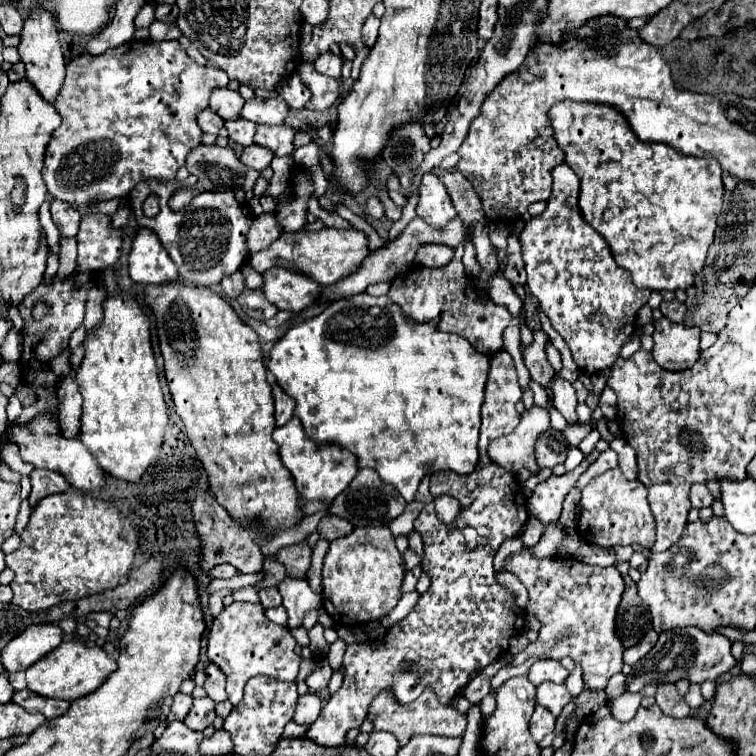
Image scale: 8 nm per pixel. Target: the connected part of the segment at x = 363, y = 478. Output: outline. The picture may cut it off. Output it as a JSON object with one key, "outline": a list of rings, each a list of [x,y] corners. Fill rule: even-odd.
{"outline":[[[363,468],[355,474],[351,484],[331,502],[331,506],[327,510],[317,512],[317,516],[321,518],[323,514],[333,514],[353,522],[353,526],[383,526],[389,520],[397,518],[405,510],[405,504],[407,502],[401,498],[401,494],[397,494],[397,490],[393,490],[393,486],[389,486],[387,482],[381,482],[375,470]]]}

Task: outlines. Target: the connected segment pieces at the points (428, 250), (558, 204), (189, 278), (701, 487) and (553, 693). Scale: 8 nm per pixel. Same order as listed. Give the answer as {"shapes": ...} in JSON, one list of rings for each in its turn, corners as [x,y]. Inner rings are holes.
{"shapes":[[[[429,244],[429,246],[421,246],[421,250],[417,250],[415,264],[439,268],[439,266],[445,266],[445,262],[449,262],[451,258],[453,258],[453,248],[441,246],[441,244]]],[[[559,164],[553,168],[553,192],[547,200],[547,208],[541,216],[533,216],[525,230],[519,236],[523,246],[523,260],[527,270],[527,286],[531,294],[537,298],[541,310],[551,320],[551,326],[563,336],[567,342],[575,364],[583,374],[593,374],[603,368],[611,368],[617,360],[621,346],[631,338],[635,330],[637,310],[647,304],[651,290],[639,290],[633,286],[631,276],[625,268],[617,266],[609,244],[585,222],[581,220],[579,202],[579,178],[567,166]]],[[[189,176],[183,182],[177,182],[177,180],[139,182],[133,188],[133,194],[129,194],[127,200],[129,200],[129,206],[131,206],[139,226],[147,226],[159,236],[163,248],[169,252],[171,260],[175,262],[181,280],[185,284],[195,284],[195,286],[213,286],[213,284],[219,284],[223,276],[237,272],[245,264],[245,260],[249,256],[249,250],[245,246],[245,234],[249,230],[253,214],[245,204],[239,204],[235,200],[235,194],[231,190],[225,190],[225,192],[209,192],[209,190],[199,192],[189,202],[191,210],[171,212],[169,206],[167,206],[169,196],[175,190],[179,190],[181,186],[189,186],[189,188],[195,186],[195,182],[197,180],[193,176]],[[149,194],[157,194],[161,198],[161,202],[159,202],[161,212],[153,218],[147,218],[141,210],[141,204],[145,202],[145,198]]],[[[693,484],[691,486],[691,506],[693,508],[703,508],[703,506],[711,506],[713,496],[709,494],[709,490],[705,488],[705,484]]],[[[543,682],[541,686],[537,686],[537,704],[545,706],[553,716],[559,716],[569,700],[571,694],[565,690],[565,686],[553,682]]]]}

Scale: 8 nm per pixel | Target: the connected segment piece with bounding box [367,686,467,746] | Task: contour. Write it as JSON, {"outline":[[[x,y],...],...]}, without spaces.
{"outline":[[[427,686],[423,690],[423,694],[411,704],[401,704],[397,702],[397,698],[393,696],[393,690],[381,690],[381,694],[377,694],[377,698],[373,698],[371,706],[369,706],[369,720],[373,722],[375,730],[385,730],[391,732],[399,744],[407,744],[411,736],[417,734],[441,734],[441,736],[463,736],[465,726],[467,726],[467,716],[459,714],[457,710],[453,710],[451,706],[443,706],[439,704],[439,700],[435,698],[433,690]]]}

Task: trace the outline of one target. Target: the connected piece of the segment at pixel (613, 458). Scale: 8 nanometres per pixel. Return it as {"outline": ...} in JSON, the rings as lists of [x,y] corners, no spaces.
{"outline":[[[609,448],[609,450],[605,450],[605,452],[601,452],[599,454],[599,458],[581,474],[581,478],[577,480],[577,484],[575,484],[575,488],[579,488],[579,490],[583,490],[583,486],[587,486],[587,482],[593,478],[593,476],[597,476],[597,474],[603,474],[603,472],[607,472],[607,470],[613,470],[613,468],[617,468],[618,466],[618,456]]]}

